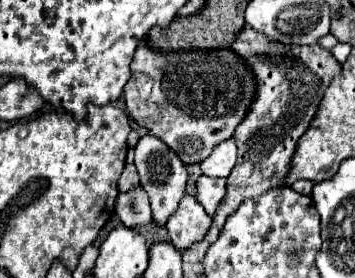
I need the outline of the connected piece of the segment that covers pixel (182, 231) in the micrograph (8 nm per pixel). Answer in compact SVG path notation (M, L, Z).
M191 194L183 196L183 200L179 202L179 208L167 220L171 242L179 250L191 246L193 242L203 240L209 226L211 226L211 218L207 216L207 212L203 212L203 206Z

